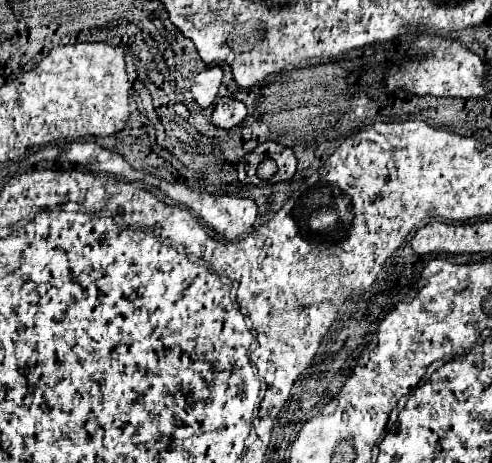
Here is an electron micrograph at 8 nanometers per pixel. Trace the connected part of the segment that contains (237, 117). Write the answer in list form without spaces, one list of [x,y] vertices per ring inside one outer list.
[[[219,98],[215,102],[215,110],[213,110],[213,124],[217,128],[233,128],[239,126],[247,116],[247,108],[243,102],[235,100],[235,98]]]

